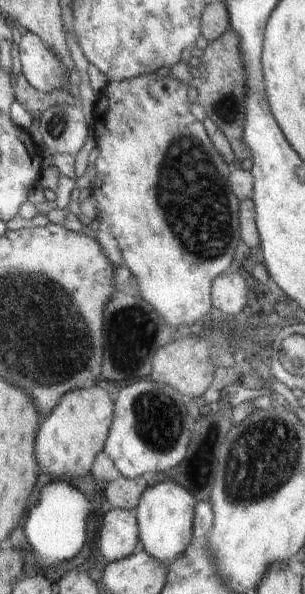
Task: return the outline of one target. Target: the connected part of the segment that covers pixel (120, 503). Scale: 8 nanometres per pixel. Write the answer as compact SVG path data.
M120 474L105 488L105 496L113 508L131 510L137 508L145 486L143 478L128 479Z

